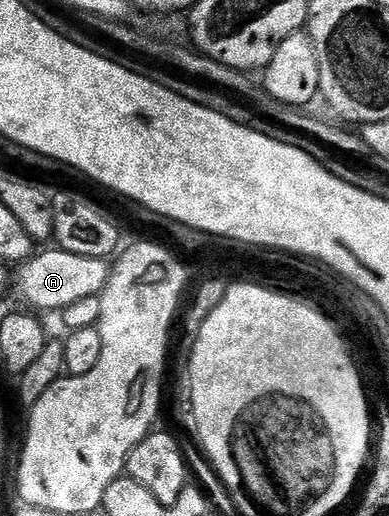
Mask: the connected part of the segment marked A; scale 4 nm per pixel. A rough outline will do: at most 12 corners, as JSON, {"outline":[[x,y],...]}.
{"outline":[[53,247],[18,266],[17,291],[34,310],[99,295],[104,259]]}

